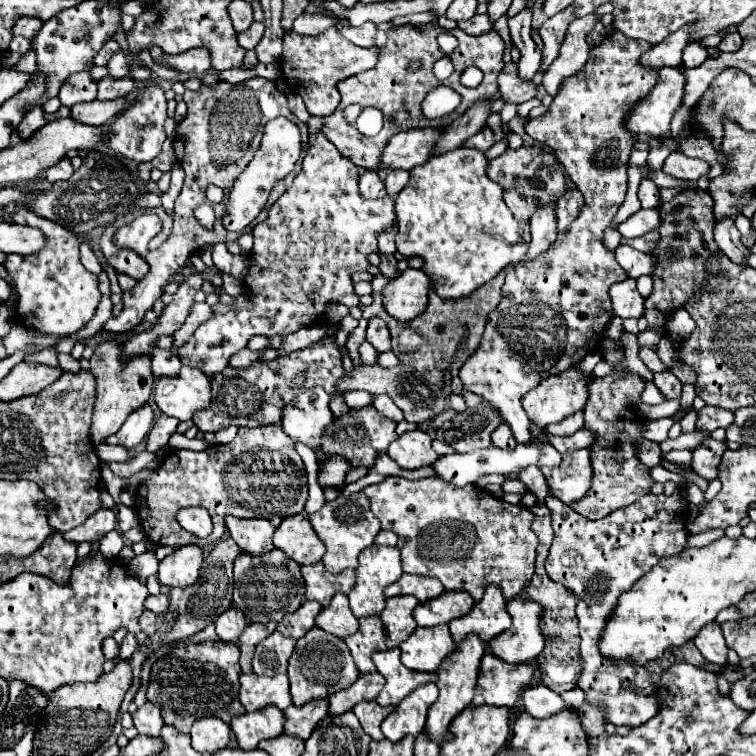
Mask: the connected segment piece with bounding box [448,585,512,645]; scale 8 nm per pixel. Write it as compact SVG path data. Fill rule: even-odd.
M494 585L486 587L482 601L476 603L468 615L448 623L456 645L460 645L468 637L468 633L476 633L482 643L490 643L498 633L506 631L510 625L512 619L506 611L506 599L502 591Z

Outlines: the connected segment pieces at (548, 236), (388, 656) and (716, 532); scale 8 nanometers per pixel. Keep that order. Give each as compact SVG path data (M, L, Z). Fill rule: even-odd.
M544 207L532 215L530 233L532 233L532 241L530 241L530 249L528 249L528 255L524 257L524 261L536 259L556 241L554 207Z
M398 647L372 655L372 661L374 661L378 673L386 679L384 689L376 697L376 703L384 705L384 707L388 707L388 705L396 707L410 691L414 691L416 687L420 687L424 683L436 683L436 679L438 679L436 673L420 673L420 671L412 671L412 669L404 667L400 663Z
M712 529L712 531L704 531L704 533L700 533L700 535L690 535L686 547L688 547L688 545L690 545L690 547L704 547L704 545L708 545L708 543L712 543L712 541L716 541L716 539L720 539L722 535L724 535L722 529Z

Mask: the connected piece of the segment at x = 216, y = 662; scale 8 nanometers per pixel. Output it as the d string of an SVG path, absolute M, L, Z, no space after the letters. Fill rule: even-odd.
M204 641L198 645L186 643L180 647L170 647L170 651L158 657L152 665L146 697L150 703L162 709L164 723L176 727L176 731L180 733L190 733L192 723L202 717L218 717L230 725L232 717L246 711L238 701L238 657L238 647L224 641Z

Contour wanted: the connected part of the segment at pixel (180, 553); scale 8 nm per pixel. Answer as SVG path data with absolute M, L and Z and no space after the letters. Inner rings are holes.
M182 545L164 561L160 561L158 581L164 587L186 587L196 583L204 563L202 549L198 545Z

